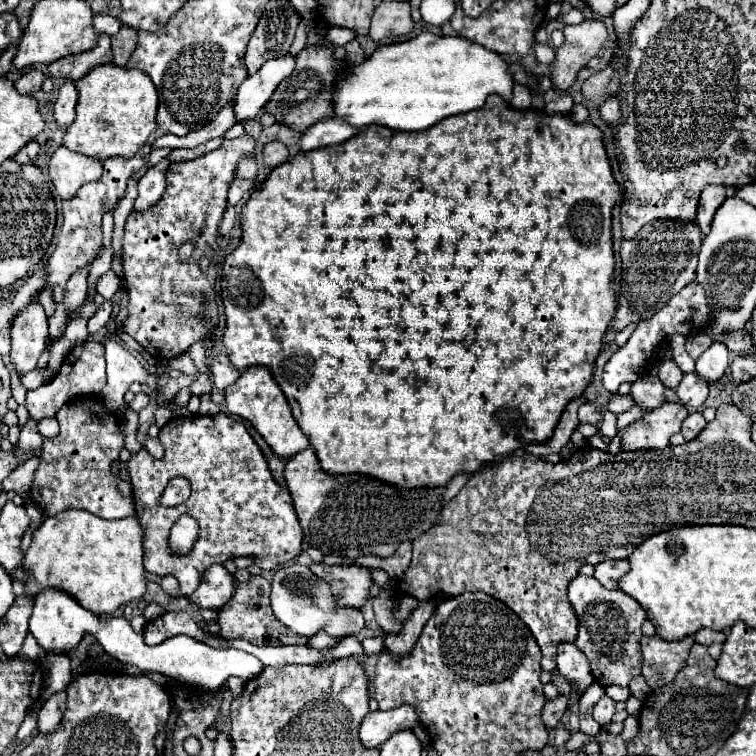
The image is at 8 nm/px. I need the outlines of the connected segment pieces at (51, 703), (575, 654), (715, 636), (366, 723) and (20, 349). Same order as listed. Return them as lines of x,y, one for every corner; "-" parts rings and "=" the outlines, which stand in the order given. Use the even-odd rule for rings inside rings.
66,690
52,694
44,702
44,706
38,714
38,732
42,732
42,734
54,732
62,720
64,710
66,710
=
562,642
558,646
558,672
568,680
568,684
572,684
572,688
576,688
578,694
586,692
586,688
590,688
590,684
596,682
586,656
578,652
574,644
568,642
=
702,628
700,632
696,632
694,634
694,640
698,642
698,644
704,644
704,646
710,646
710,644
714,644
714,642
724,642
726,640
726,636
724,636
724,632
714,632
714,630
708,630
708,628
=
400,706
388,712
382,712
382,710
368,712
360,724
360,742
366,748
378,748
392,734
400,730
410,730
416,722
418,722
418,716
412,706
=
30,302
12,322
10,342
10,364
16,374
22,376
36,368
38,356
46,348
48,340
48,318
38,302

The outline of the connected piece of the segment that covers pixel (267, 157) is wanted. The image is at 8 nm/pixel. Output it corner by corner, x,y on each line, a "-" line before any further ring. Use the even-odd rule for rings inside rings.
268,142
264,146
264,164
268,168
276,168
288,160
288,148
282,142

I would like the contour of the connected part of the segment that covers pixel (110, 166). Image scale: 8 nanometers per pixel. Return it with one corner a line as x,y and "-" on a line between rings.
144,144
136,152
134,158
128,158
128,160
126,158
110,158
110,160
106,160
104,162
104,174
102,174
100,180
82,186
72,200
64,200
64,204
62,204
64,222
62,222
62,230
60,230
60,236
58,236
58,246
52,252
52,256
48,258
48,262
46,262
46,276
48,276
48,280
44,284
44,288
48,286
52,290
52,299
56,302
56,312
50,316
50,332
52,332
54,340
58,338
60,332
64,334
64,330
66,330
64,328
66,326
66,316
64,316
66,312
64,312
64,306
62,306
62,294
64,294
66,282
78,268
88,266
96,258
98,248
102,244
102,230
100,230
102,216
106,212
114,210
118,200
126,192
128,178
134,176
140,168
144,168
148,164
148,156
146,156
148,152
150,152
150,144

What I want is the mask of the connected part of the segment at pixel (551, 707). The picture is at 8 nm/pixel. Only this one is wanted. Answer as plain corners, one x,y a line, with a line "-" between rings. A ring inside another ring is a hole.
558,696
556,700
552,700
552,702
546,702
546,706
544,706
544,710
542,710
542,720
544,720
544,724
548,726
548,728
556,728
558,724
560,724
560,720
562,720
562,716
566,714
566,698
564,696

